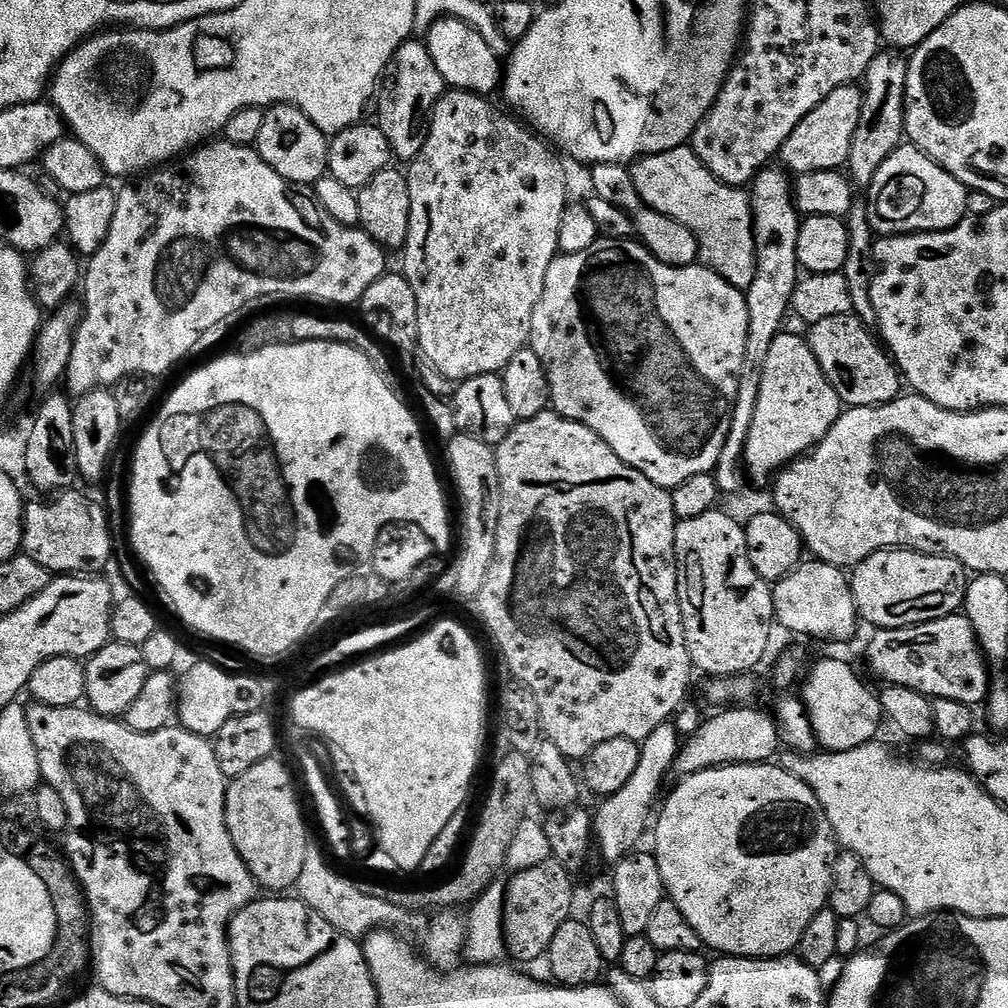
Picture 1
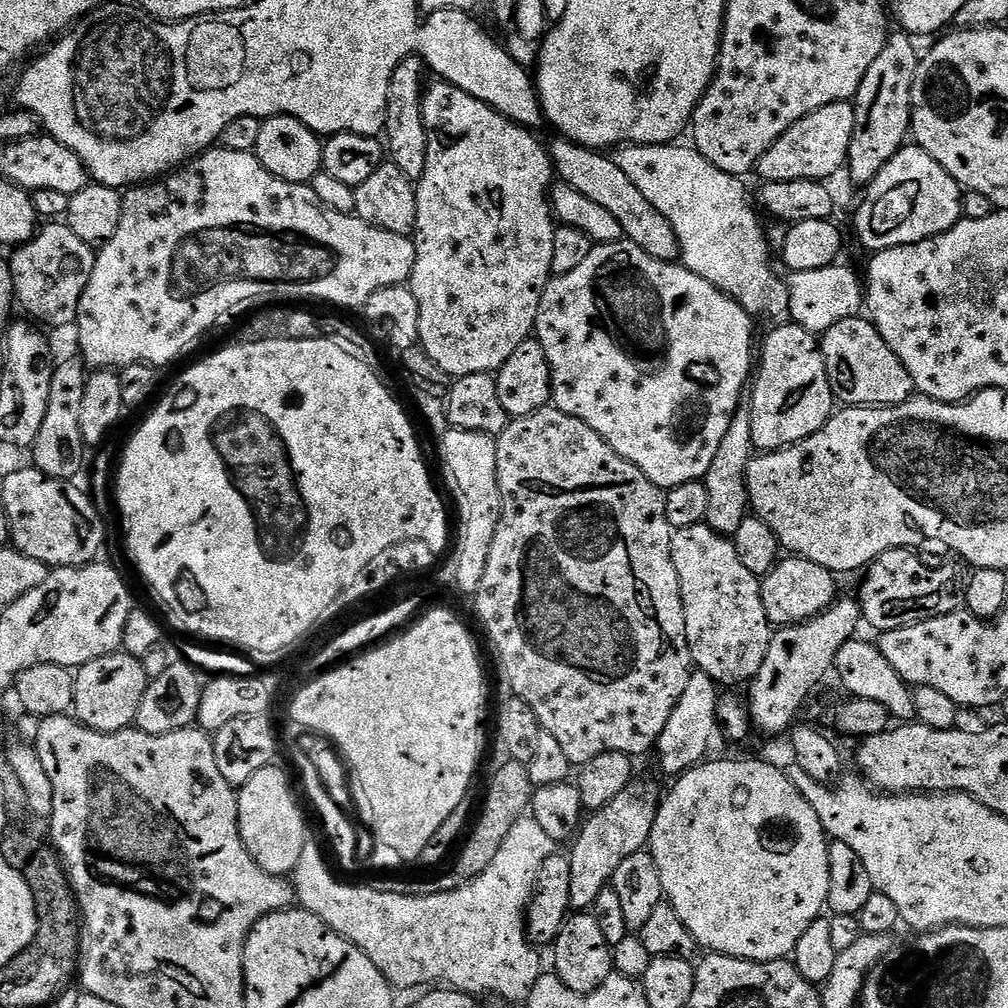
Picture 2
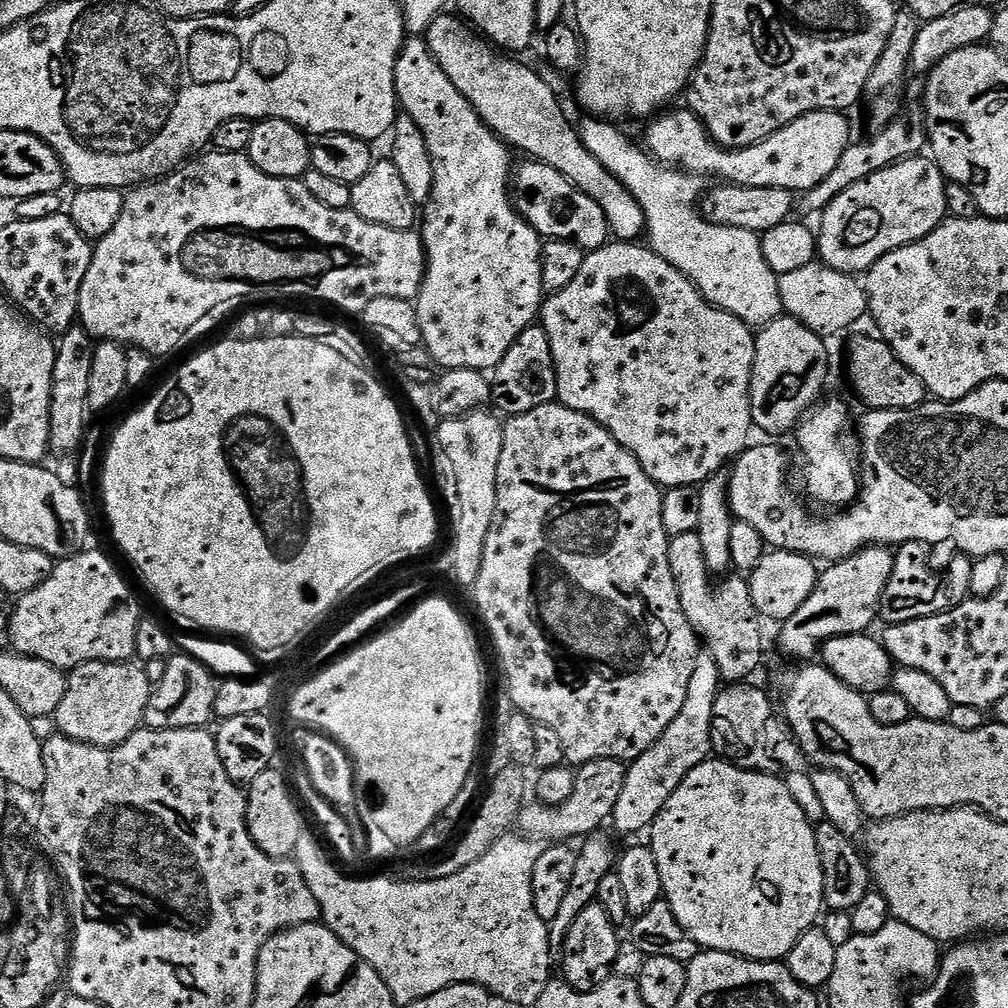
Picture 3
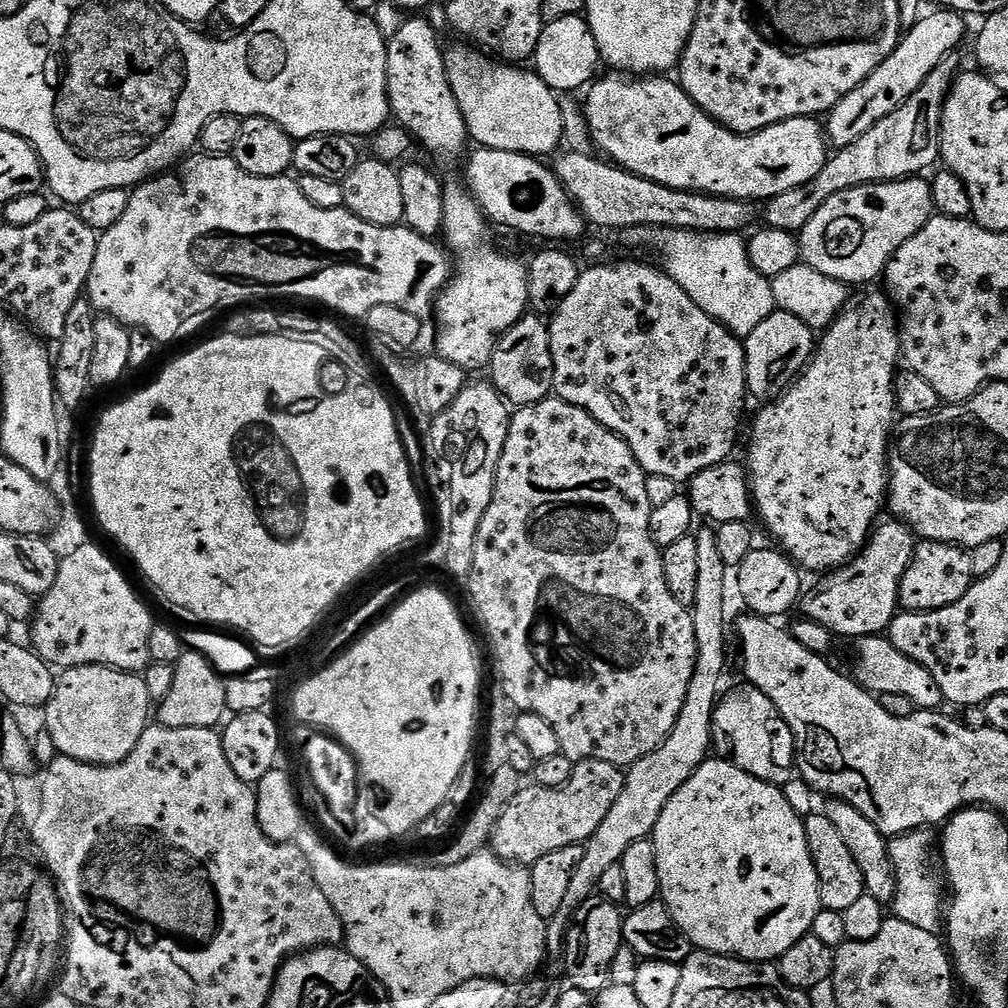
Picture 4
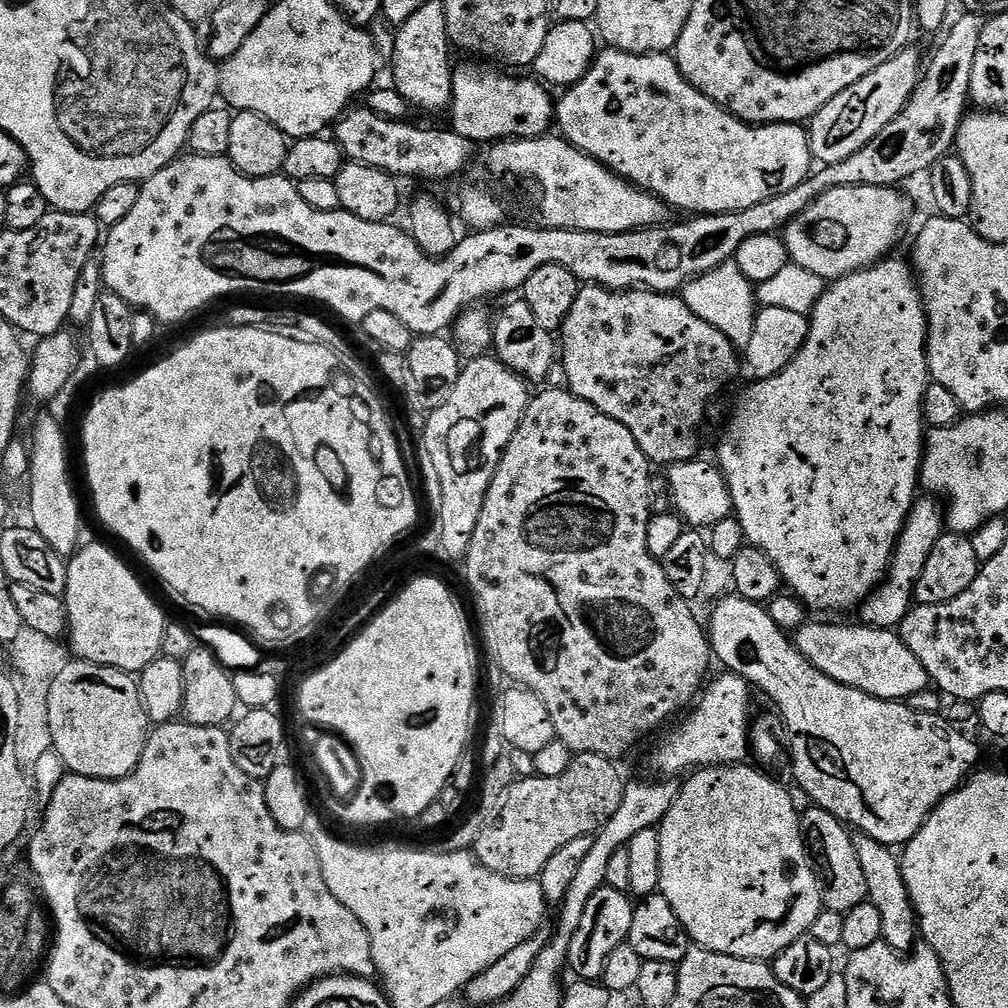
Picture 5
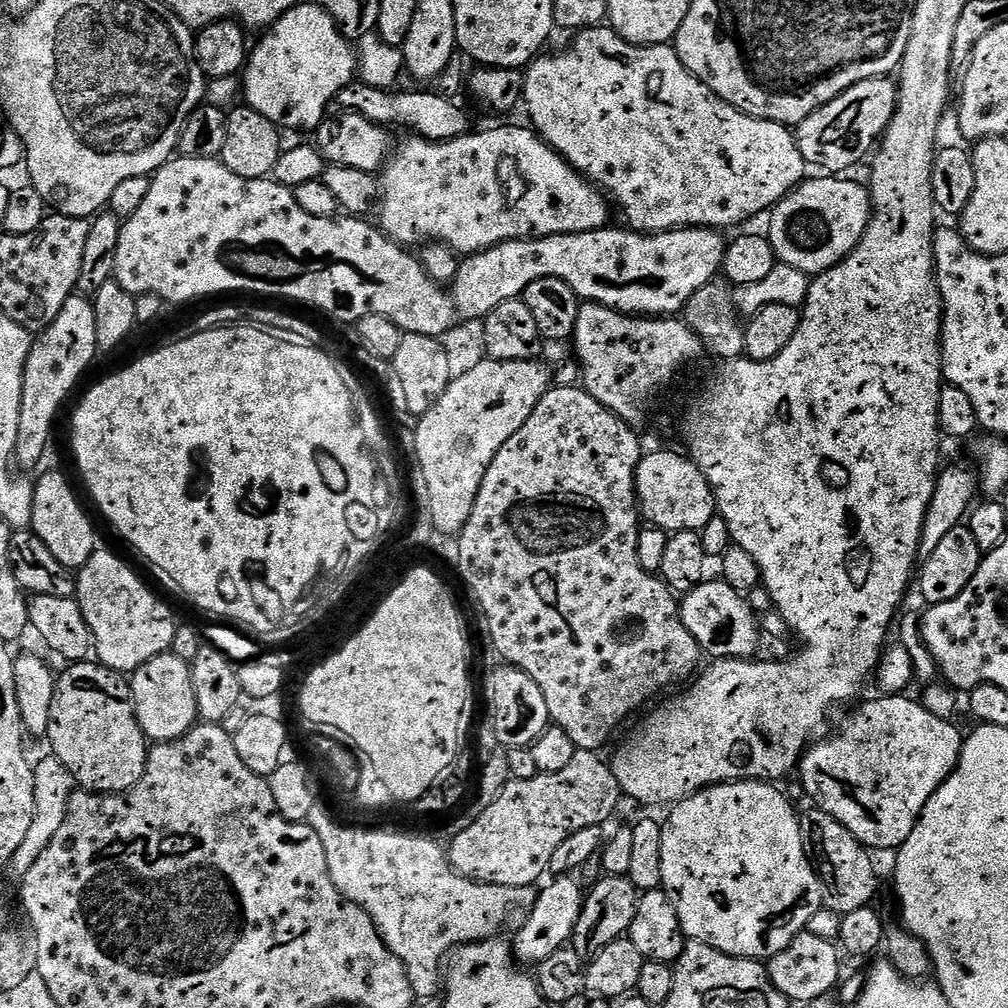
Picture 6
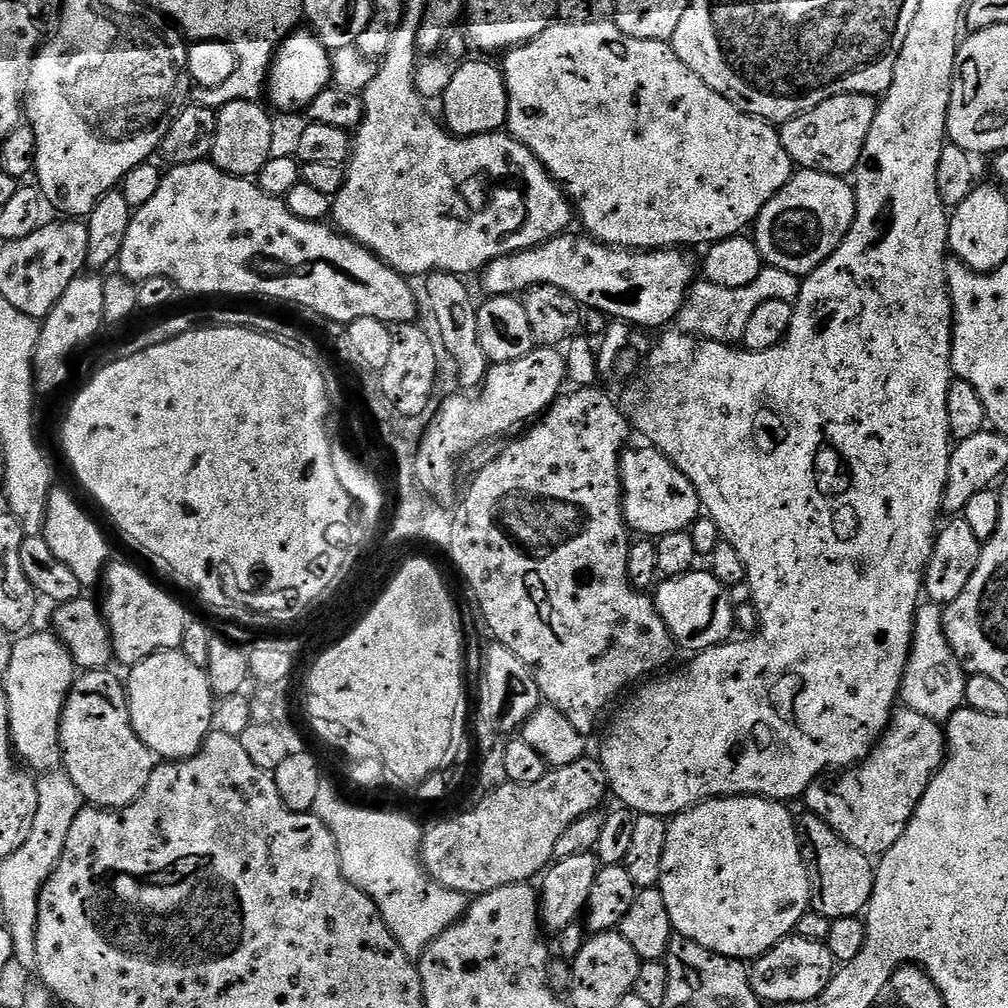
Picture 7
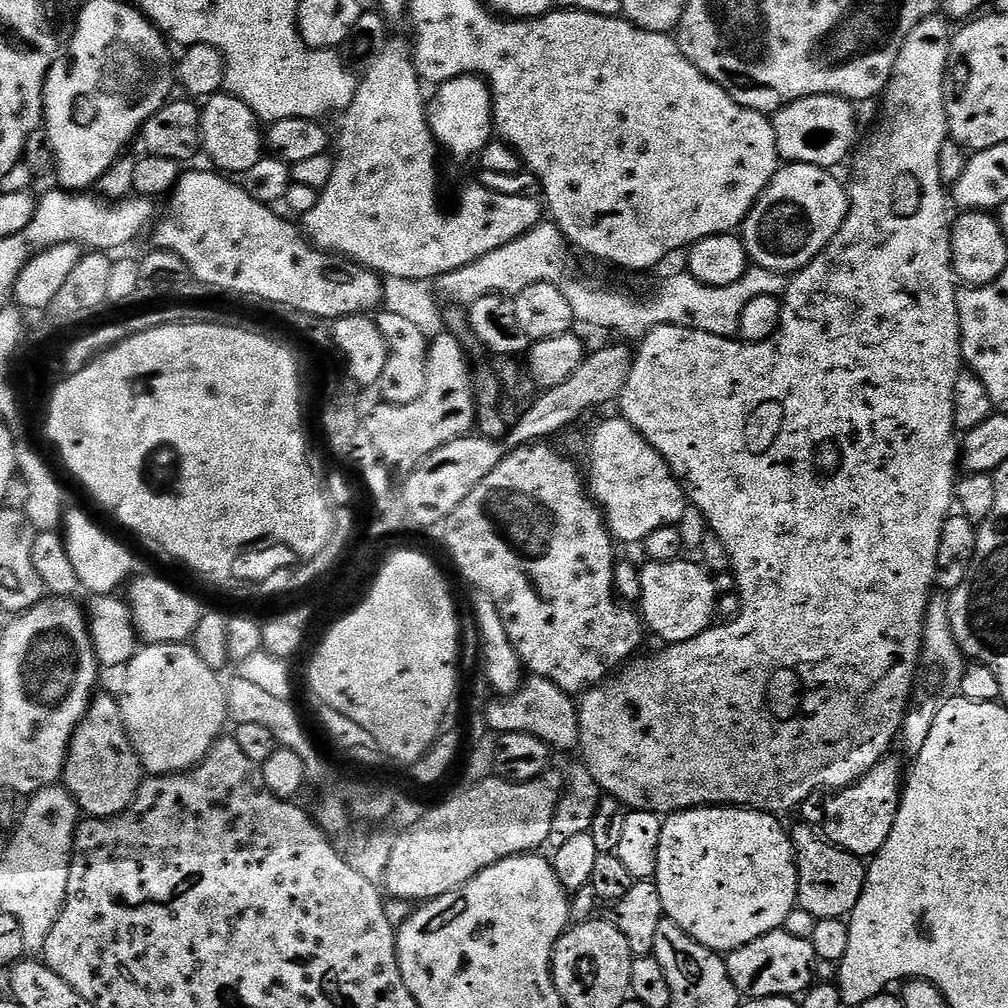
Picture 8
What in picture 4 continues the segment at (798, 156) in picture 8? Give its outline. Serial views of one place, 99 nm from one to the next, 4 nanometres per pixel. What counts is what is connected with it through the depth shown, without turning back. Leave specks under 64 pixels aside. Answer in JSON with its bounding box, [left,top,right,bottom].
[826,10,968,149]

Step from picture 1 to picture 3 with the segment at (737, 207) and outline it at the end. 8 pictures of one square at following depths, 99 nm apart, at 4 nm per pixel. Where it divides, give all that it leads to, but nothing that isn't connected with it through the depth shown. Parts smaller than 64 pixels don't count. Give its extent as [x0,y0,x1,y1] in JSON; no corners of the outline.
[578,114,784,330]

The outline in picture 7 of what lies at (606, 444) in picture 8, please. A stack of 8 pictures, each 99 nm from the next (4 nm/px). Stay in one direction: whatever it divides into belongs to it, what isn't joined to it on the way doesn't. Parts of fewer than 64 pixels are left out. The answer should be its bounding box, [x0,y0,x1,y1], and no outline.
[620,447,702,538]

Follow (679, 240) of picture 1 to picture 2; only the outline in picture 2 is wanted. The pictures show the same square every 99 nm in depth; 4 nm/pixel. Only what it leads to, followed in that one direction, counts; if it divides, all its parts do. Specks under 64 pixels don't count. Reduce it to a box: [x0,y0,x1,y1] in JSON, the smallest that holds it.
[550,138,680,261]

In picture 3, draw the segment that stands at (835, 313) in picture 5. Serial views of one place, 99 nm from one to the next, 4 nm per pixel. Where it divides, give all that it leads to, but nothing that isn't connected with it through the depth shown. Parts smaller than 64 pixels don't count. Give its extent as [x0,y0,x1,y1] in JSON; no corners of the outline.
[794,400,860,510]

